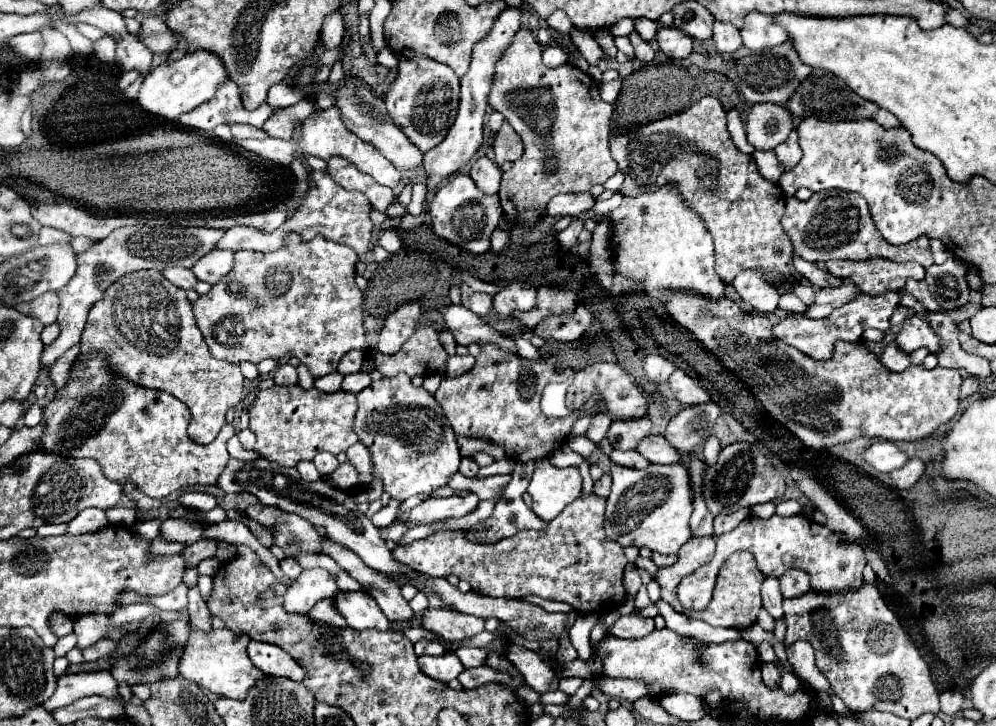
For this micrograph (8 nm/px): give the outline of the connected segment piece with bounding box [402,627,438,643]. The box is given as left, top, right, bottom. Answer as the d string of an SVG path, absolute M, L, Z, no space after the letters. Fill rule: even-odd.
M408 627L408 629L402 629L402 633L412 641L412 643L416 643L420 637L430 637L430 639L438 639L438 635L436 633L432 633L432 631L428 631L428 629L422 629L422 627Z

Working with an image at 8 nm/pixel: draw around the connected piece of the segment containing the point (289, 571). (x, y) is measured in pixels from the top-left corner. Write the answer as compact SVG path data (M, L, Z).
M292 557L280 561L280 567L282 567L282 571L284 571L288 577L292 577L292 579L296 579L296 577L302 573L302 567L300 567L298 561L292 559Z

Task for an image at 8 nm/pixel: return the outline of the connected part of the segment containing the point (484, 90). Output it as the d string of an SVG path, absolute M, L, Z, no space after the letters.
M508 7L496 19L496 23L494 23L492 31L488 33L488 37L482 39L482 41L478 41L478 45L474 47L474 59L470 63L470 69L462 77L462 93L460 93L458 117L456 117L452 129L448 131L446 139L440 145L436 145L434 149L430 149L428 153L424 153L424 169L426 169L428 179L432 177L432 179L438 179L438 183L440 183L440 181L452 177L480 149L482 139L484 139L484 135L482 135L482 129L484 129L484 113L486 113L486 105L488 105L486 103L486 97L488 97L488 91L492 87L494 67L496 67L496 61L500 59L502 51L510 45L510 41L516 35L518 27L520 27L520 9Z

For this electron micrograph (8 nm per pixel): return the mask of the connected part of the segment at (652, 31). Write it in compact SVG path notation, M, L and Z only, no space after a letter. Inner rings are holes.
M642 17L642 19L634 19L634 29L638 31L638 35L644 41L652 41L656 37L656 33L658 33L658 23Z

